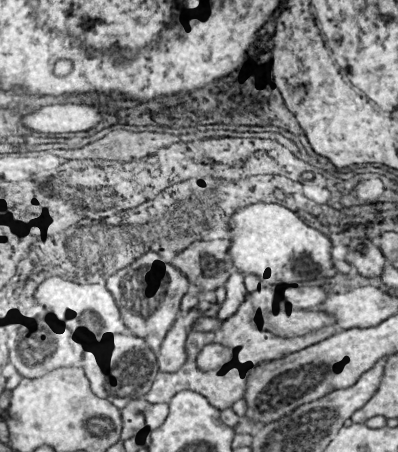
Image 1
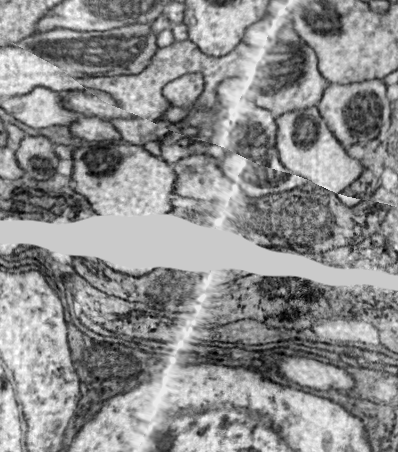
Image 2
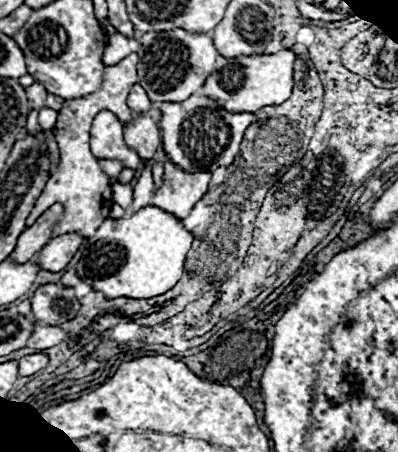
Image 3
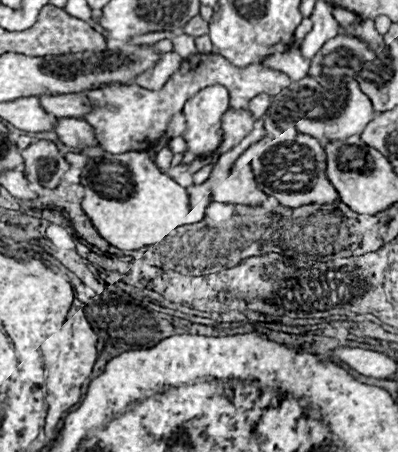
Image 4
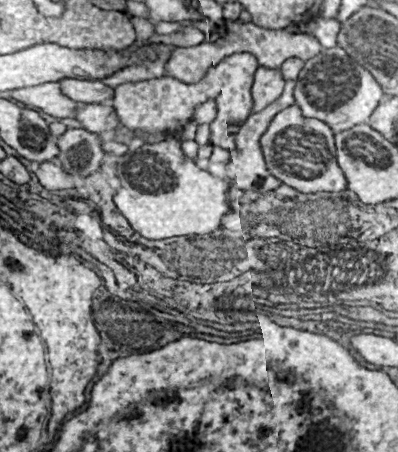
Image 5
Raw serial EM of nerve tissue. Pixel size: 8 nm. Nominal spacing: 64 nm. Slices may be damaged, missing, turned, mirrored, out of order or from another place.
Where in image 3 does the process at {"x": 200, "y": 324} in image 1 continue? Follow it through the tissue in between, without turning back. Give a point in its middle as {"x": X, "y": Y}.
{"x": 113, "y": 169}

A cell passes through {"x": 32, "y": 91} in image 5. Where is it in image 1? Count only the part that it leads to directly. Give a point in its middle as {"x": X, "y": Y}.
{"x": 364, "y": 304}

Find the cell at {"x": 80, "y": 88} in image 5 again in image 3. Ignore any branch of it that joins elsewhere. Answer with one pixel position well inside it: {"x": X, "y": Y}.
{"x": 31, "y": 240}

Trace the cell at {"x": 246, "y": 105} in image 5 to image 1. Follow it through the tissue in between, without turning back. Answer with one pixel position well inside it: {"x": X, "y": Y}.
{"x": 214, "y": 355}

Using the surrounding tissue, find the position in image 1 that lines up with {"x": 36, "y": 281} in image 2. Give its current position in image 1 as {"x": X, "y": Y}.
{"x": 339, "y": 161}

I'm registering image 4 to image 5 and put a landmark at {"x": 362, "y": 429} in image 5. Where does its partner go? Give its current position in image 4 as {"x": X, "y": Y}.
{"x": 364, "y": 443}

